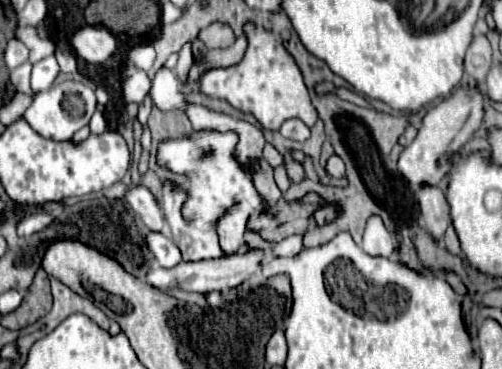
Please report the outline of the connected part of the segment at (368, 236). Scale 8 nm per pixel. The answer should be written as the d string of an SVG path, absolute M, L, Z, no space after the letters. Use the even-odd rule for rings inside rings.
M371 216L363 234L363 244L361 248L369 254L369 256L383 256L389 258L395 252L395 240L393 236L387 232L387 228L383 226L379 216Z

